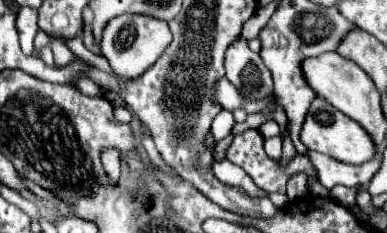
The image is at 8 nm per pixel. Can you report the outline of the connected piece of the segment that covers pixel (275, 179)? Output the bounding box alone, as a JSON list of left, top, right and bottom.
[225,129,329,197]

